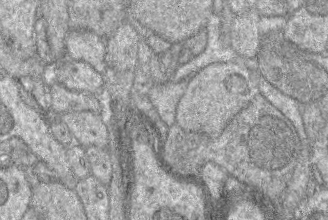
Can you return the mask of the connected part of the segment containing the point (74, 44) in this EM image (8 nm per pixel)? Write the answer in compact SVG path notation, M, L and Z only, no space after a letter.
M70 29L65 36L66 57L90 64L98 73L106 70L106 38L89 30Z

